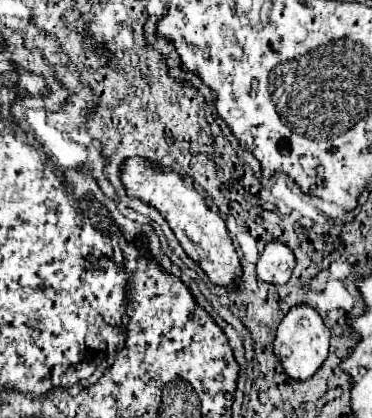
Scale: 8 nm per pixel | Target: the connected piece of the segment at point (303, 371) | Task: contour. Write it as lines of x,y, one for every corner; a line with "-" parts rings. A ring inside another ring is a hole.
296,304
288,310
288,314
278,324
274,352
282,360
284,372
294,380
308,380
308,376
314,376
314,372
322,366
322,362
328,356
328,342
330,342
330,330
322,322
320,314
308,306
308,304

